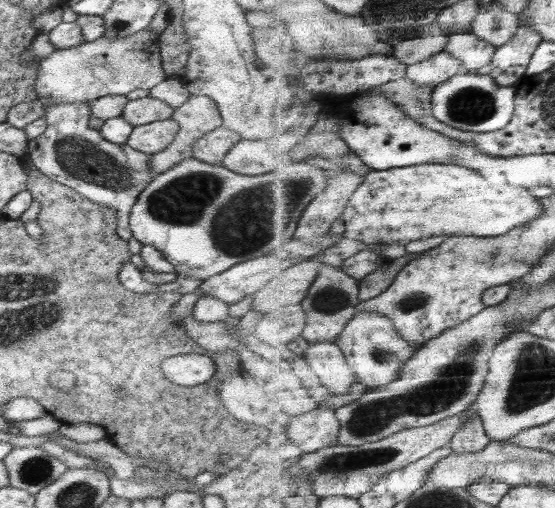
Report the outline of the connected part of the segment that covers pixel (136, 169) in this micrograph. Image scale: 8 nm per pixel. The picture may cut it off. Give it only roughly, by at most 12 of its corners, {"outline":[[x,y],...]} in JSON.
{"outline":[[91,101],[44,106],[27,156],[114,209],[115,233],[153,180],[151,154],[89,126]]}

